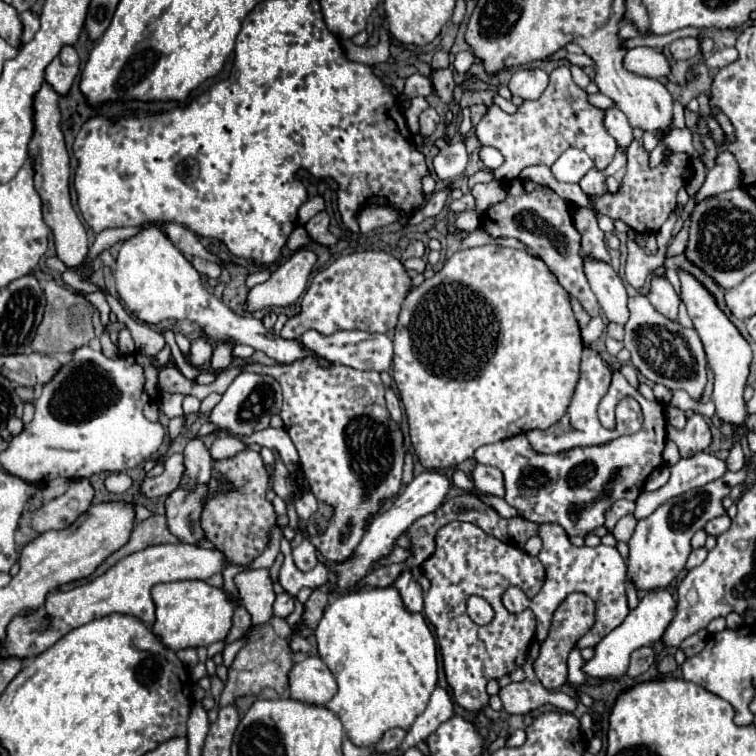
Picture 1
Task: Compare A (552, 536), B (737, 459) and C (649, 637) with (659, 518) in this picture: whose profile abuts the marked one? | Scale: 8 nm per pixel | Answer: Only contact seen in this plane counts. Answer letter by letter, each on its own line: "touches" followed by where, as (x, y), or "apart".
A: touches (626, 570)
B: touches (736, 471)
C: touches (655, 588)

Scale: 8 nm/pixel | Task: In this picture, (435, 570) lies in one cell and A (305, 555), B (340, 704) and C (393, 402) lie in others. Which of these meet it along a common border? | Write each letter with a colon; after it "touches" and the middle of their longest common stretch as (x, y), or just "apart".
A: apart
B: touches (436, 640)
C: apart

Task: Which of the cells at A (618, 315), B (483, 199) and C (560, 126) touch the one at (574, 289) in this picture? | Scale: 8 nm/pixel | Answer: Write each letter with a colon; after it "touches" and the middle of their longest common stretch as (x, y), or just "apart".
A: touches (590, 286)
B: touches (497, 202)
C: touches (511, 179)

